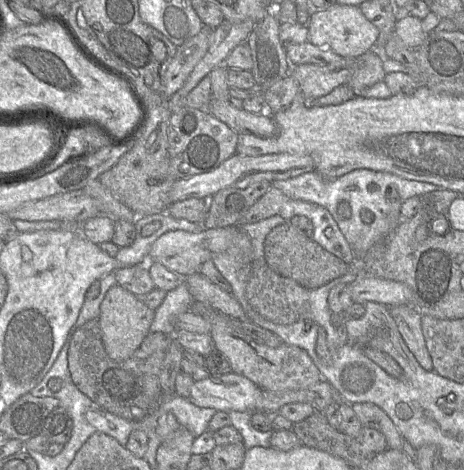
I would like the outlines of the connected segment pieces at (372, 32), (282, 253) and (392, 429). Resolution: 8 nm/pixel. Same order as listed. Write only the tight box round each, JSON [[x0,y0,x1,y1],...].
[[307,3,378,58],[264,221,351,290],[350,403,404,450]]

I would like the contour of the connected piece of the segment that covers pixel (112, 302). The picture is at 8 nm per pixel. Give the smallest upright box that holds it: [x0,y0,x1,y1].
[100,285,155,361]

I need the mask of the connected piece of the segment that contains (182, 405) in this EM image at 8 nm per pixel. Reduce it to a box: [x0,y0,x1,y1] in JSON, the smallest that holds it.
[158,392,217,438]

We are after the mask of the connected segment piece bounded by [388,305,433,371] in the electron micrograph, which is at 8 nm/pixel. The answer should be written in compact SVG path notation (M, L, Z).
M396 305L388 308L407 347L419 364L427 371L433 370L432 358L421 327L422 314L413 305Z

